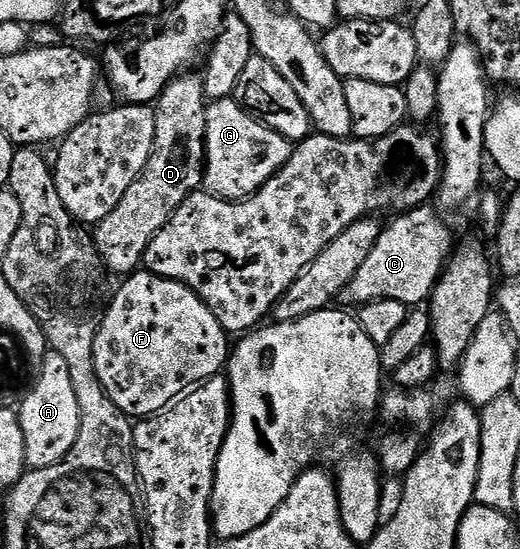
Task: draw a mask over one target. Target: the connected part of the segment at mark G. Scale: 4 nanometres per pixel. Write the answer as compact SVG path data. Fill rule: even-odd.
M235 98L214 99L204 113L204 181L208 194L219 199L246 199L288 163L294 147L278 132L249 115Z

